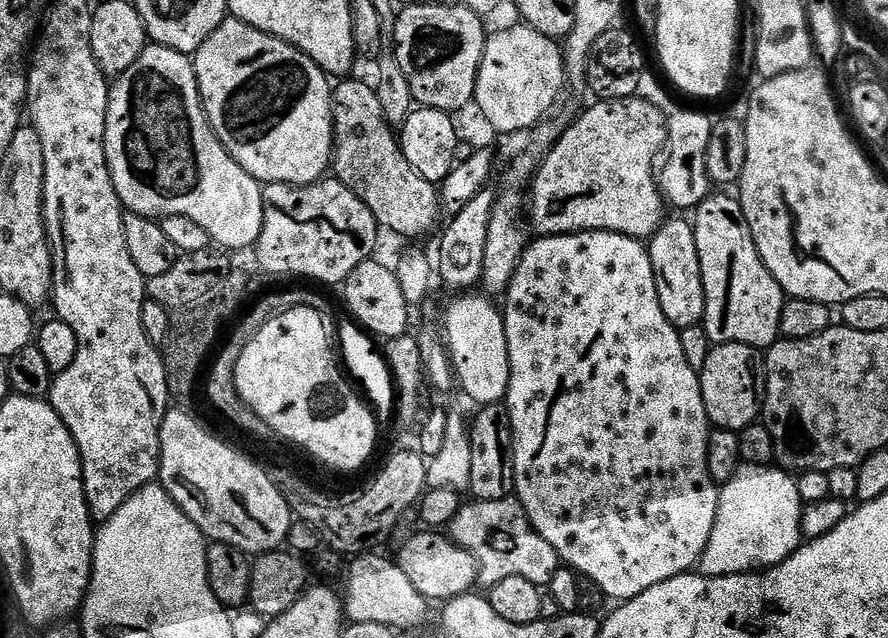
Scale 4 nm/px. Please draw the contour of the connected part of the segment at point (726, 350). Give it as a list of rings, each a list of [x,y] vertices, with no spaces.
[[[718,344],[709,347],[704,365],[699,365],[700,389],[706,414],[713,425],[738,434],[746,426],[757,423],[762,412],[765,369],[759,351],[745,344]]]

